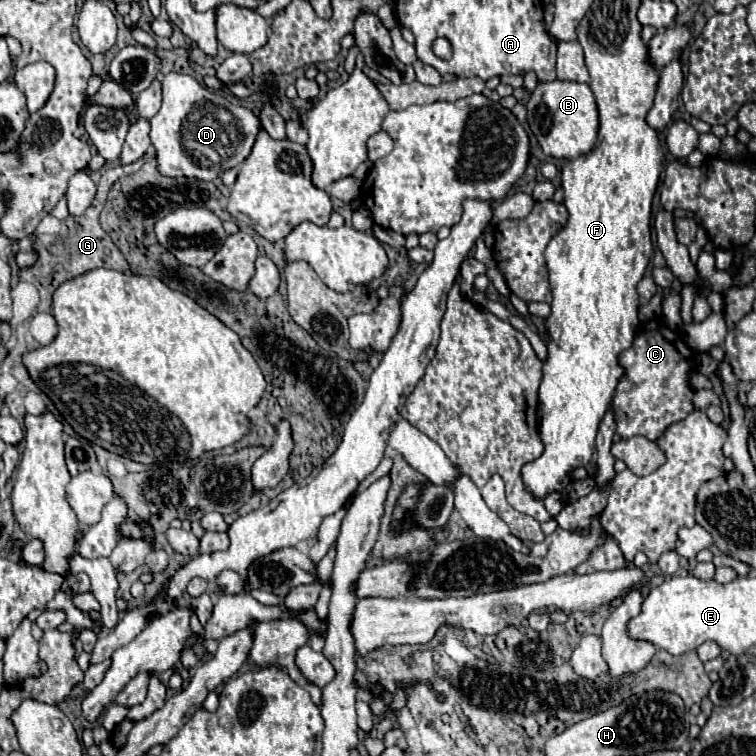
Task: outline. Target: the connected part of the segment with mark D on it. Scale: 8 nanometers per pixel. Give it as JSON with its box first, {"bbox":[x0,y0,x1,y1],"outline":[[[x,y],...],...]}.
{"bbox":[150,74,260,182],"outline":[[[166,74],[162,80],[162,94],[162,108],[150,120],[150,140],[156,148],[160,174],[210,182],[220,176],[220,170],[226,172],[244,162],[260,128],[258,116],[210,92],[190,74]]]}

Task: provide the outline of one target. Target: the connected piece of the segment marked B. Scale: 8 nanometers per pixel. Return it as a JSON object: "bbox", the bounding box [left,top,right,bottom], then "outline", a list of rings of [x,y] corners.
{"bbox":[526,80,598,160],"outline":[[[568,80],[538,84],[536,90],[530,94],[526,110],[528,110],[530,130],[534,132],[546,156],[570,160],[594,148],[598,136],[598,108],[588,84],[568,82]]]}

